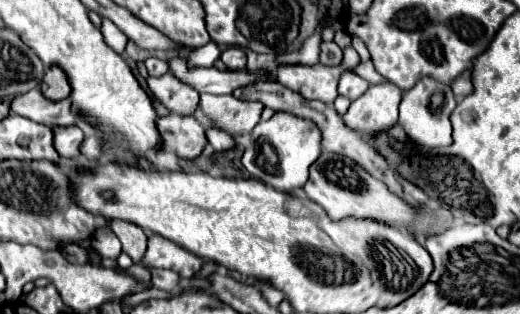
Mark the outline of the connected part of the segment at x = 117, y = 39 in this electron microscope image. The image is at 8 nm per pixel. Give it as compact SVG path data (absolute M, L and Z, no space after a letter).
M102 18L102 28L100 28L100 30L102 30L106 42L112 44L112 48L114 48L118 54L122 54L124 48L126 48L126 44L128 44L126 34L122 34L122 30L118 30L118 26L114 26L114 22L110 22L108 18Z

